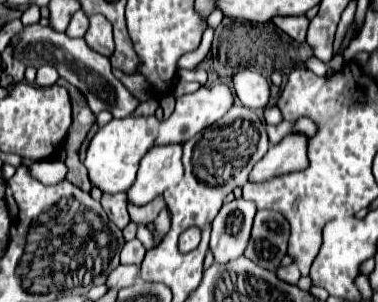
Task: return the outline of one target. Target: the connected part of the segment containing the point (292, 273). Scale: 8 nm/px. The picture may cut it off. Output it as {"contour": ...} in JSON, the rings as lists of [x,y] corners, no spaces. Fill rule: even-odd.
{"contour":[[[296,265],[280,267],[280,269],[276,271],[276,275],[278,275],[282,281],[290,283],[290,285],[296,285],[296,283],[298,283],[298,279],[300,279],[300,273],[298,273],[298,267],[296,267]]]}

